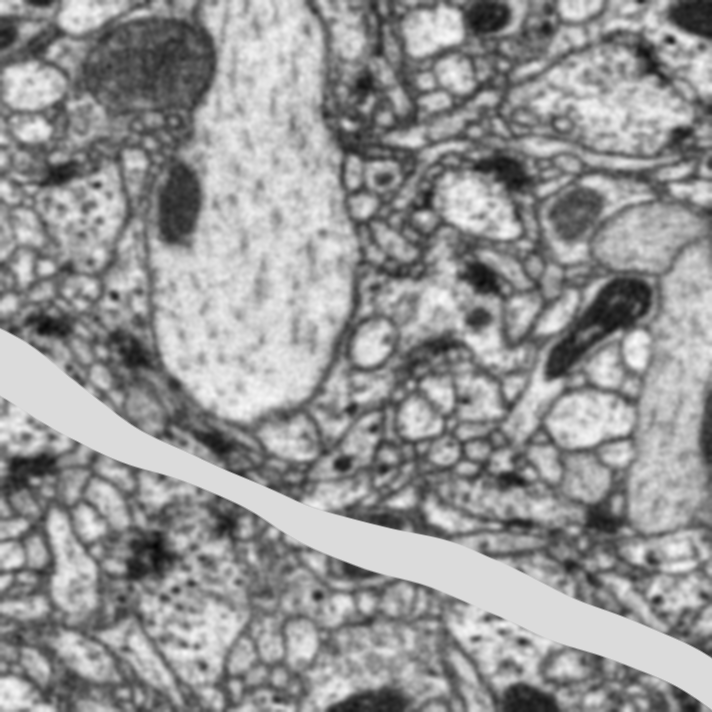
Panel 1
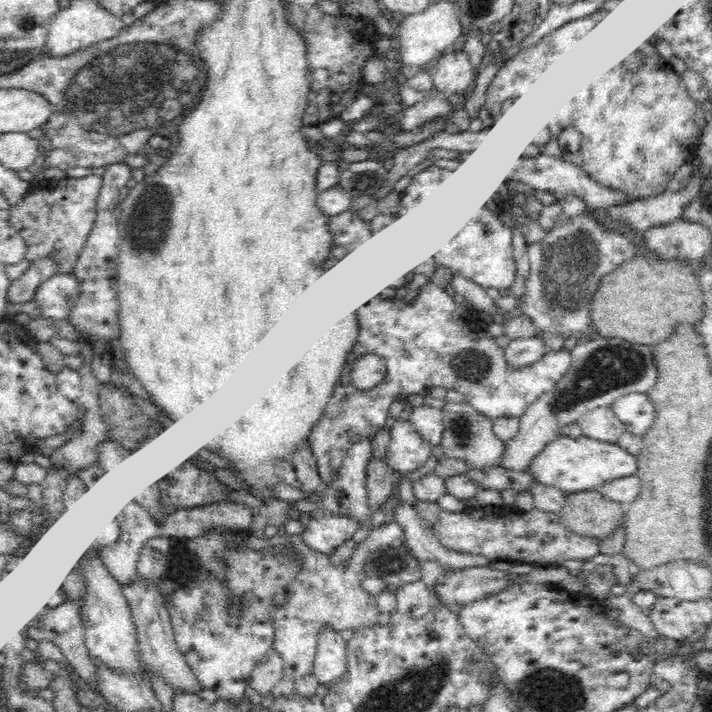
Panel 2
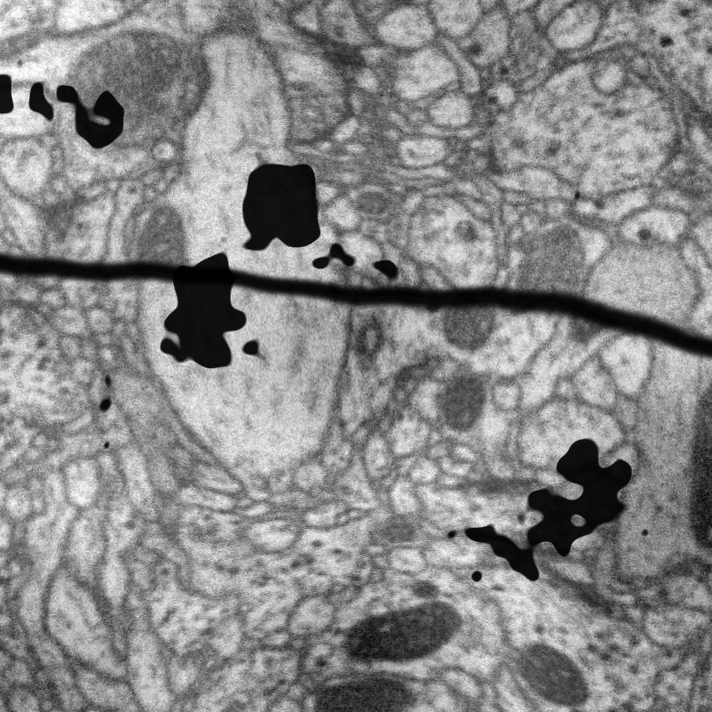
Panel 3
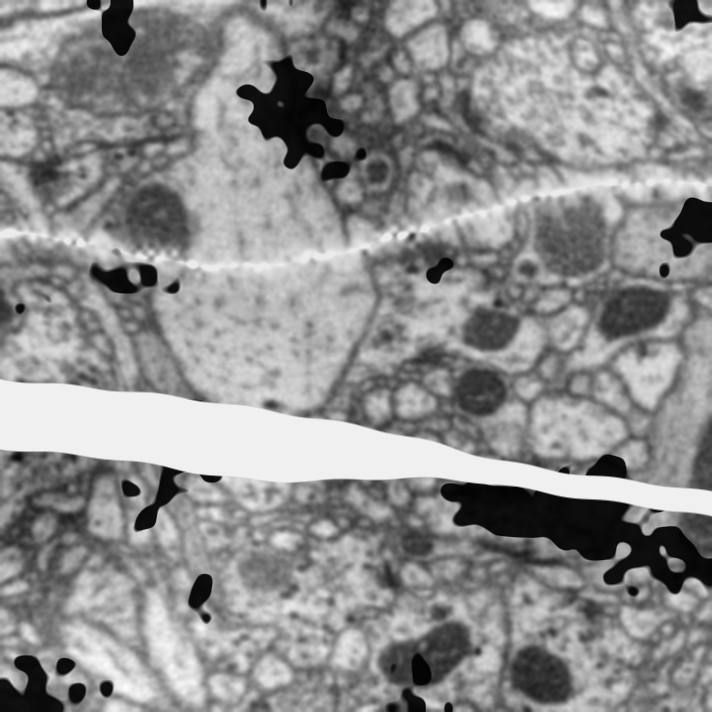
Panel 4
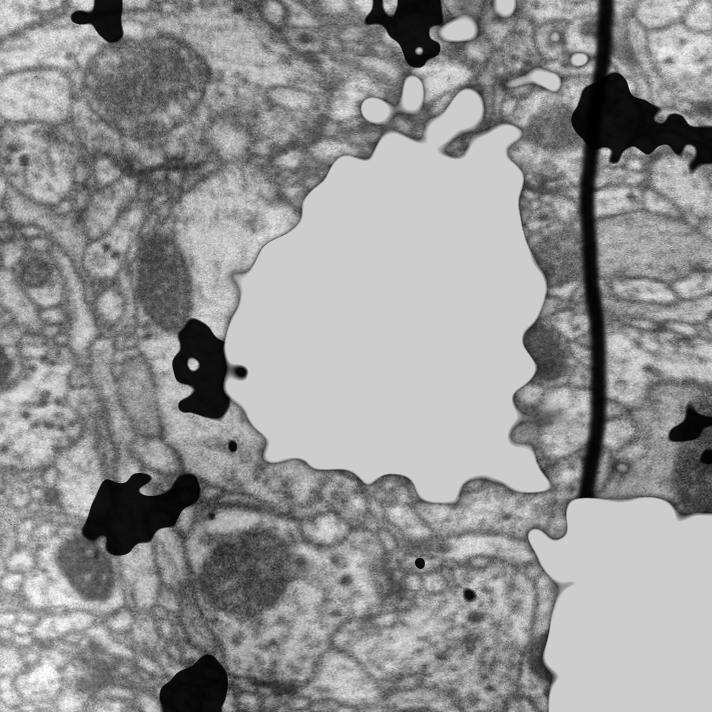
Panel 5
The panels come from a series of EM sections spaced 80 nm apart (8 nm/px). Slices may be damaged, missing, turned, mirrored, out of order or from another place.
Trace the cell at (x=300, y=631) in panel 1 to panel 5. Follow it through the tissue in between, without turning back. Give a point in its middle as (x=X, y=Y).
(x=338, y=680)

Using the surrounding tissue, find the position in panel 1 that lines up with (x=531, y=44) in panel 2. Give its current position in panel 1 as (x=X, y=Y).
(x=537, y=65)

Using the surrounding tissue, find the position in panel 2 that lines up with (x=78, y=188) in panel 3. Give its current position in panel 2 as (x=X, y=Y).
(x=69, y=169)

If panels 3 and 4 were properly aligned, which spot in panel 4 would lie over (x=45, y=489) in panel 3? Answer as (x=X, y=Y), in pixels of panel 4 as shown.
(x=73, y=524)

